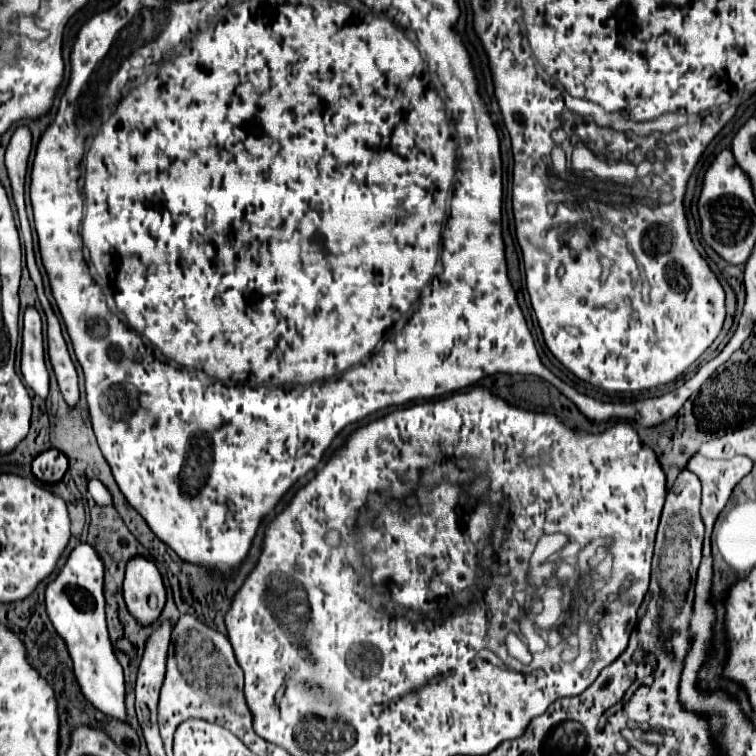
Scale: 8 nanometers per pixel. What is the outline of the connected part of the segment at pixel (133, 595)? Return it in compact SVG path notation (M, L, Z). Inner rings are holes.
M137 556L127 564L123 596L125 606L137 624L151 626L161 616L165 606L165 586L153 562Z

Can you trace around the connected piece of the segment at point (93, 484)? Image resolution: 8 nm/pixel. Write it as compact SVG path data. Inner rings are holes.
M89 480L87 490L89 490L91 498L93 498L97 504L101 504L101 506L109 506L109 504L111 504L111 494L109 494L109 490L107 490L99 480Z

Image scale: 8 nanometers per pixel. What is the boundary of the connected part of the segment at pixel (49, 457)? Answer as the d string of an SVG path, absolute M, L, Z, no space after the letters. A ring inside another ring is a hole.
M55 448L39 454L33 460L33 476L43 484L55 484L67 472L67 458Z

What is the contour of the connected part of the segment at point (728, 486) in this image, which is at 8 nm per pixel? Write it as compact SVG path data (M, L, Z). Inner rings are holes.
M695 454L687 470L695 472L703 484L703 500L701 500L701 518L705 524L705 544L711 542L711 530L731 498L733 488L747 476L753 468L753 462L747 456L735 456L733 460L707 460L701 454Z

